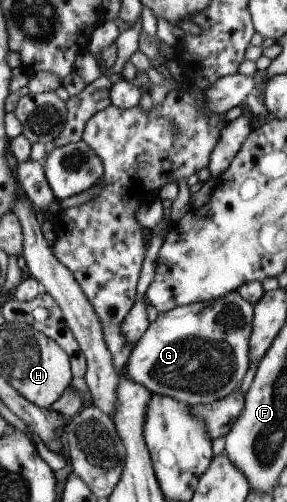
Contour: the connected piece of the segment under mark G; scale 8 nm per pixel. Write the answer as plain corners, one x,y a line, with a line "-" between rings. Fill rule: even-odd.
236,291
226,293
218,300
190,303
158,314
132,347
126,363
126,377
144,385
150,394
170,397
182,405
205,405
222,400
238,390
250,365
248,337
251,331
252,305
240,298

